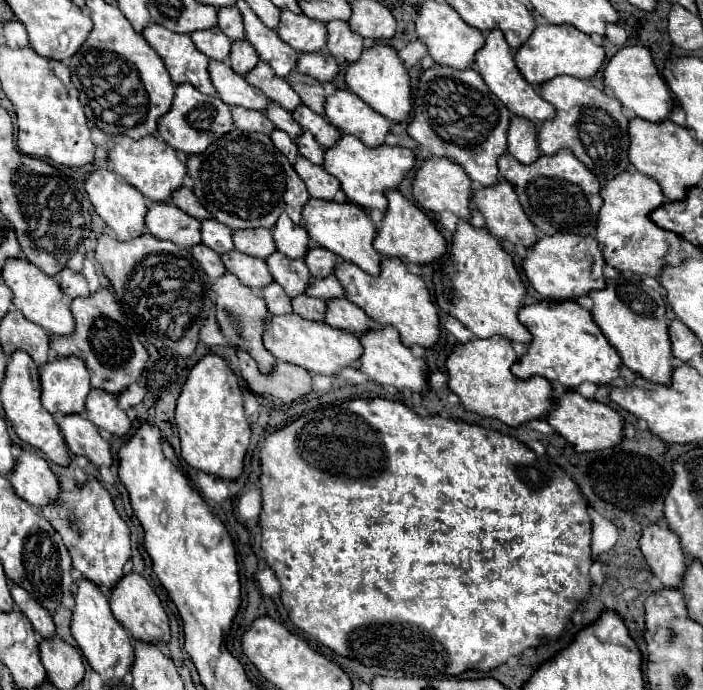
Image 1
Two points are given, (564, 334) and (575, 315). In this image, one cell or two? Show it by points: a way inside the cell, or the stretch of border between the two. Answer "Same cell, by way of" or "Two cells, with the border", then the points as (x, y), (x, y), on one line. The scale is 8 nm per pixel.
Same cell, by way of (569, 335)

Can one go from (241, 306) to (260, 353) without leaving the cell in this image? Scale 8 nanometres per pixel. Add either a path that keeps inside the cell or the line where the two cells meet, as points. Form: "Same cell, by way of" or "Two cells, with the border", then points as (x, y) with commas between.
Same cell, by way of (249, 329)

